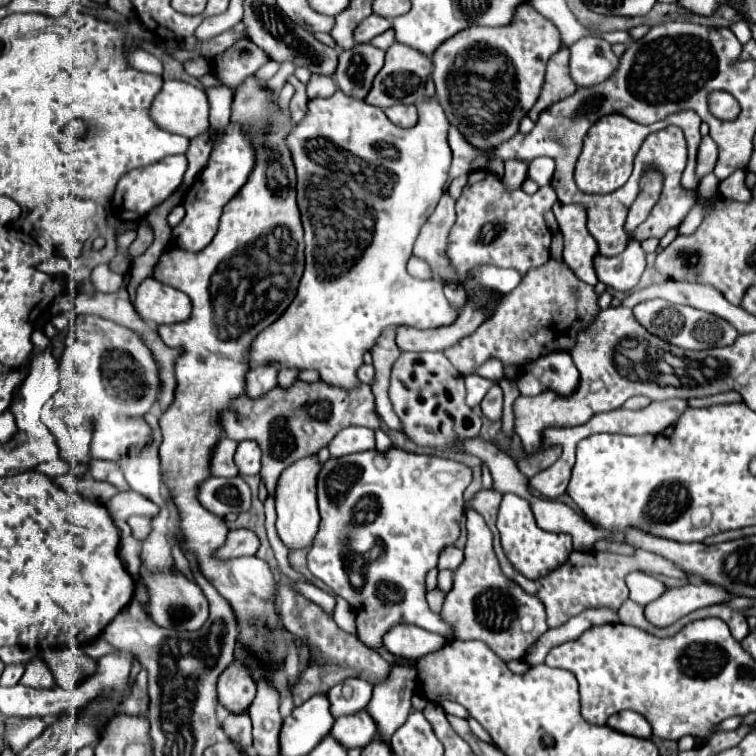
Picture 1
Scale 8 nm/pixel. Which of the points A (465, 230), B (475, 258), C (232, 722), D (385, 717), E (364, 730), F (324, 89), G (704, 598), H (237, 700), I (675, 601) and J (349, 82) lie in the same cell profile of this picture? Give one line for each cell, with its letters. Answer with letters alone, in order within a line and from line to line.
A B
C
D
E
F
G I
H
J

